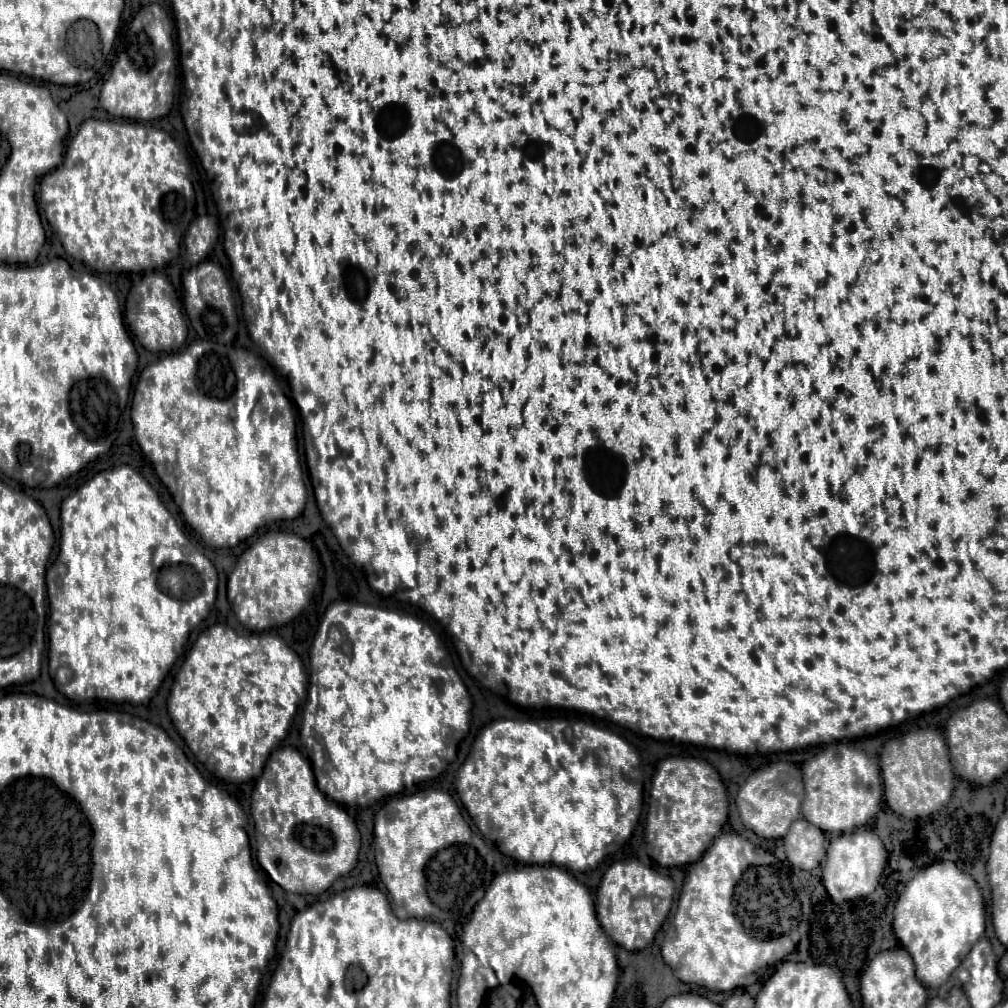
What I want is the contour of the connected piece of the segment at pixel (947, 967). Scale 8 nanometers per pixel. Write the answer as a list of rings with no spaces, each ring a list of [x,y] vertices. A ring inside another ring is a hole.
[[[951,861],[921,869],[899,895],[893,913],[893,931],[911,953],[917,979],[929,989],[941,987],[985,931],[985,905],[977,883]]]

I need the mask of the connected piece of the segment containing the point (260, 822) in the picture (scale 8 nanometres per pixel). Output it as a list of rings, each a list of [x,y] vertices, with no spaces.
[[[279,747],[271,753],[263,775],[256,780],[251,795],[251,815],[255,821],[255,839],[257,839],[257,861],[279,887],[291,893],[311,893],[319,895],[327,891],[333,881],[341,875],[347,875],[359,855],[361,835],[355,821],[346,810],[337,803],[329,801],[315,783],[313,769],[309,759],[305,759],[293,747]]]

